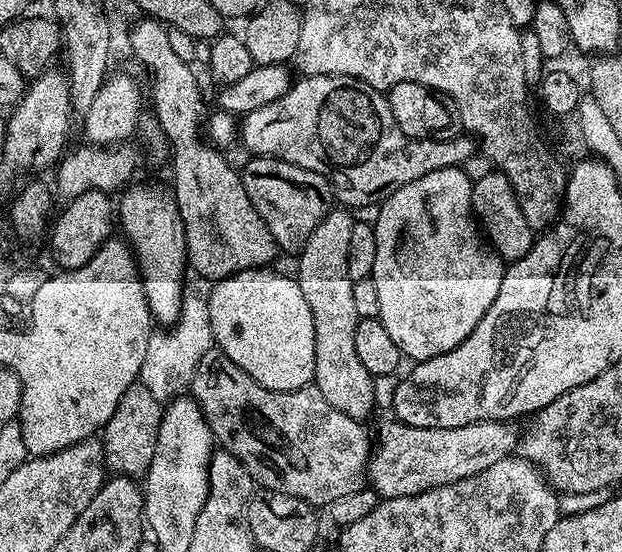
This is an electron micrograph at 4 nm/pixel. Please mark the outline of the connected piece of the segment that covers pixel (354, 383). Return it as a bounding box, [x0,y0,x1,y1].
[296,208,375,420]

